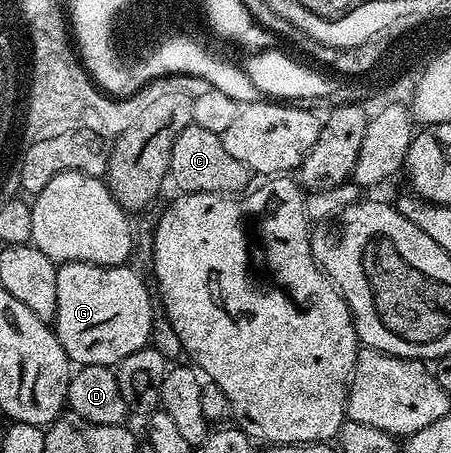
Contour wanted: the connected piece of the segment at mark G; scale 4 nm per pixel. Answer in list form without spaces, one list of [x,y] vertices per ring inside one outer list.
[[[63,263],[57,269],[57,317],[55,330],[57,339],[69,354],[74,364],[103,365],[113,367],[121,363],[123,357],[131,357],[138,349],[150,342],[153,333],[153,309],[155,299],[149,296],[145,283],[132,271],[132,266],[104,267],[94,263]]]

